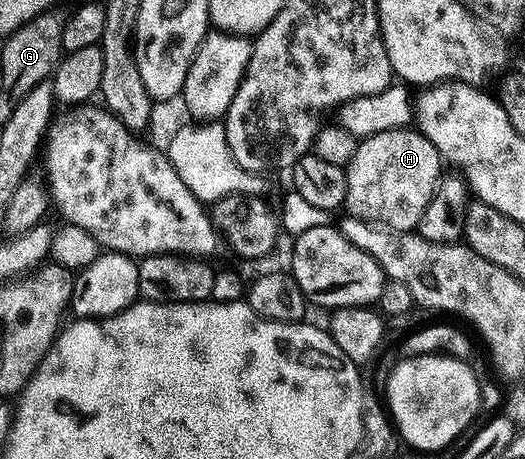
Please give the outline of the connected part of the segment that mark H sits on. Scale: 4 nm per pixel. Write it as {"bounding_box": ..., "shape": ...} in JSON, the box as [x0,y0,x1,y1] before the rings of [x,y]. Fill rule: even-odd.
{"bounding_box":[344,129,444,232],"shape":[[[417,129],[376,132],[376,136],[368,136],[359,141],[356,156],[352,156],[352,160],[344,168],[348,180],[345,209],[353,217],[375,224],[385,224],[394,232],[413,231],[420,216],[424,216],[424,208],[428,208],[428,200],[432,200],[436,192],[439,178],[443,177],[442,166],[444,167],[444,159],[438,149],[419,134]]]}

